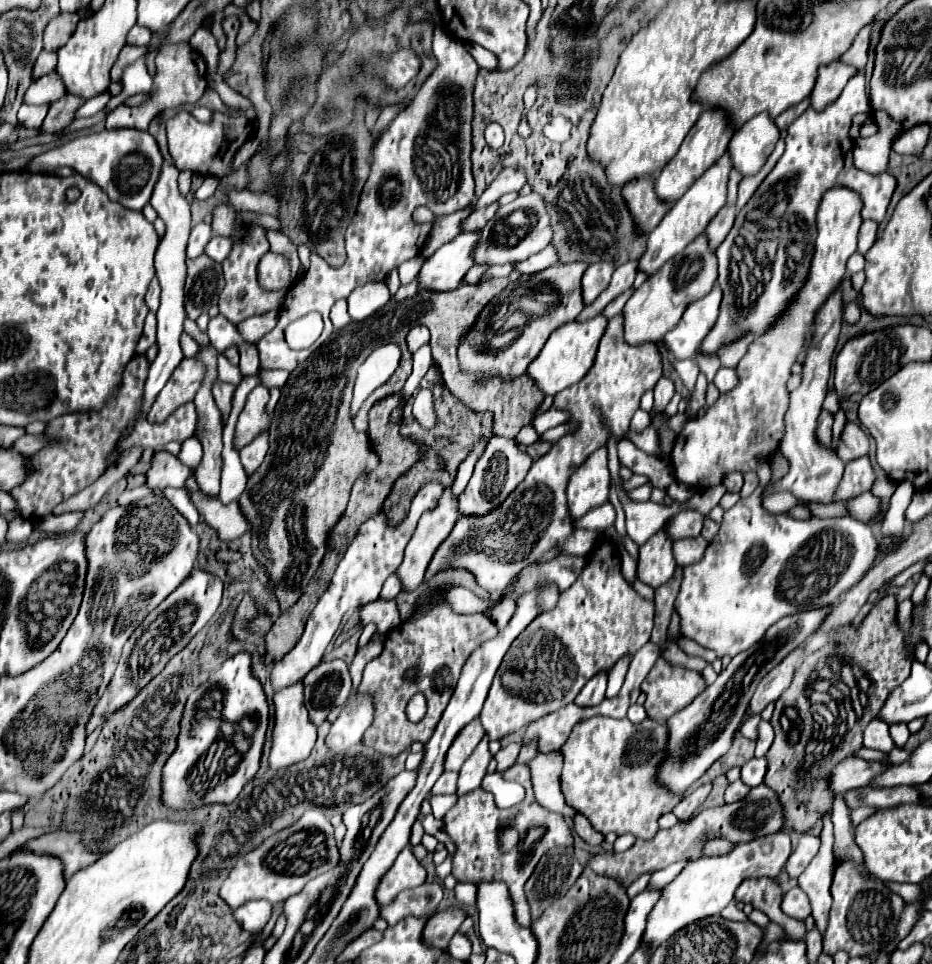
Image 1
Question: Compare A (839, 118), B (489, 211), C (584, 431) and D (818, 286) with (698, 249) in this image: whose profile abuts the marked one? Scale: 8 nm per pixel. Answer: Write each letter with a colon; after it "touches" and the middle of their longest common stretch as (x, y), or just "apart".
A: touches (717, 266)
B: apart
C: touches (629, 343)
D: apart

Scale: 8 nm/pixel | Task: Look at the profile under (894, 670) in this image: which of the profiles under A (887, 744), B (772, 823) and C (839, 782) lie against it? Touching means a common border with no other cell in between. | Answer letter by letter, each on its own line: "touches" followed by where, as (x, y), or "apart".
A: touches (864, 730)
B: touches (778, 801)
C: touches (834, 768)

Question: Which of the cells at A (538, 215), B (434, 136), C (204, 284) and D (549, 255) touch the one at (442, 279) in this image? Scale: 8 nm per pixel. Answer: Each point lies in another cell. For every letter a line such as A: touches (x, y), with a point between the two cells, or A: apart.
A: touches (473, 247)
B: touches (443, 245)
C: apart
D: apart

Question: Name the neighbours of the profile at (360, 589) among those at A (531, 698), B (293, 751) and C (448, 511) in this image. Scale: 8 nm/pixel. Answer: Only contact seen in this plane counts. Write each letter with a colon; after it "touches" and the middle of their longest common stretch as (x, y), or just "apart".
A: apart
B: touches (288, 687)
C: touches (416, 528)

